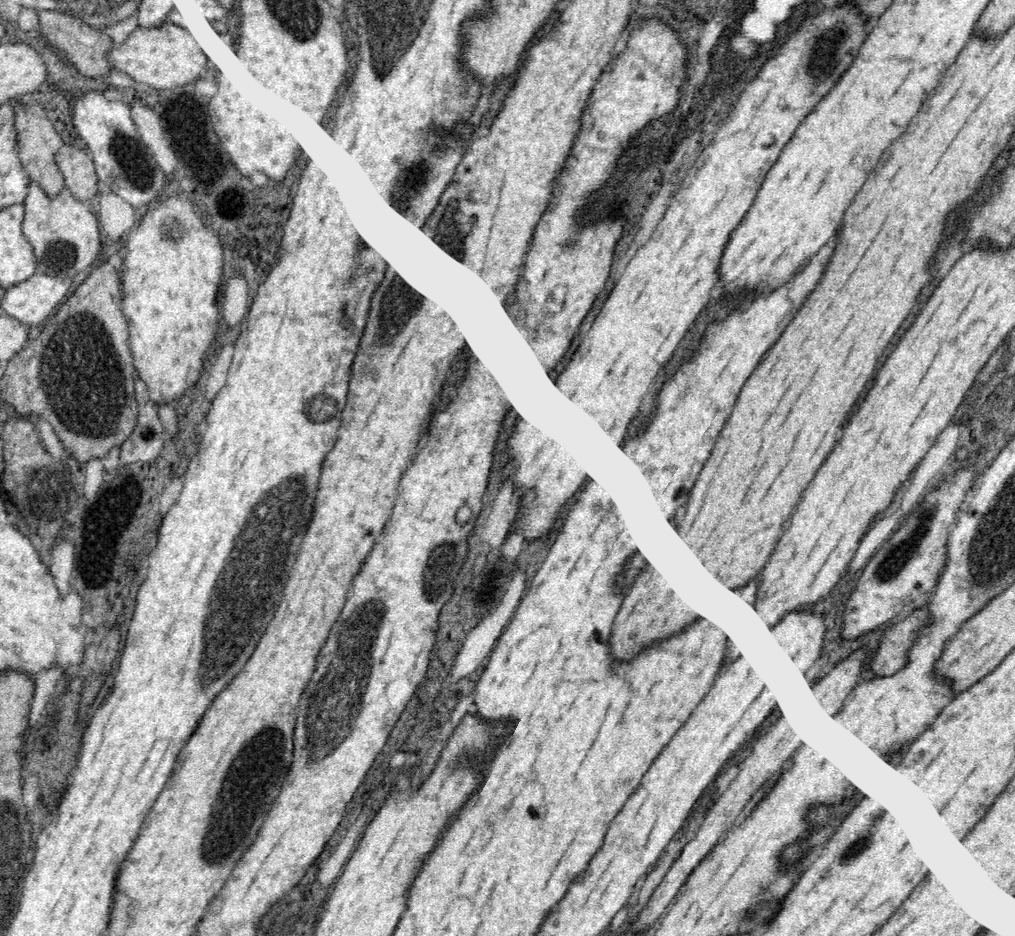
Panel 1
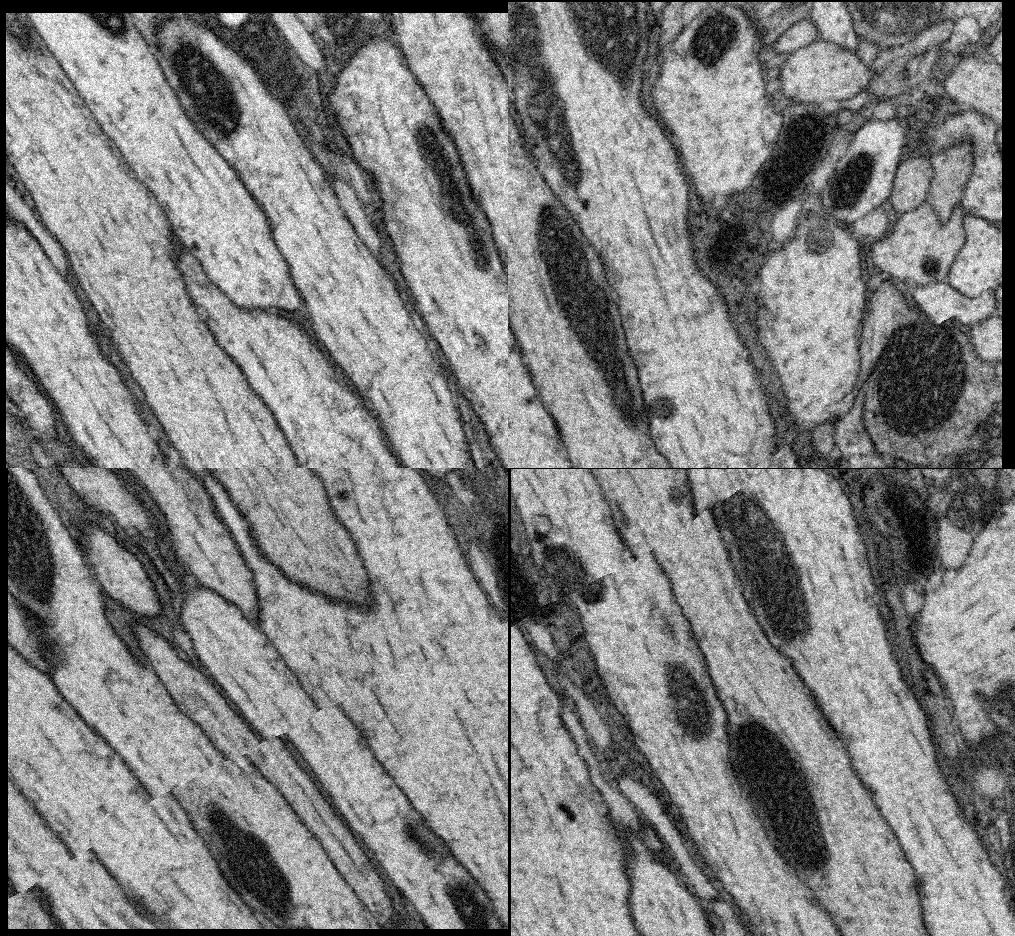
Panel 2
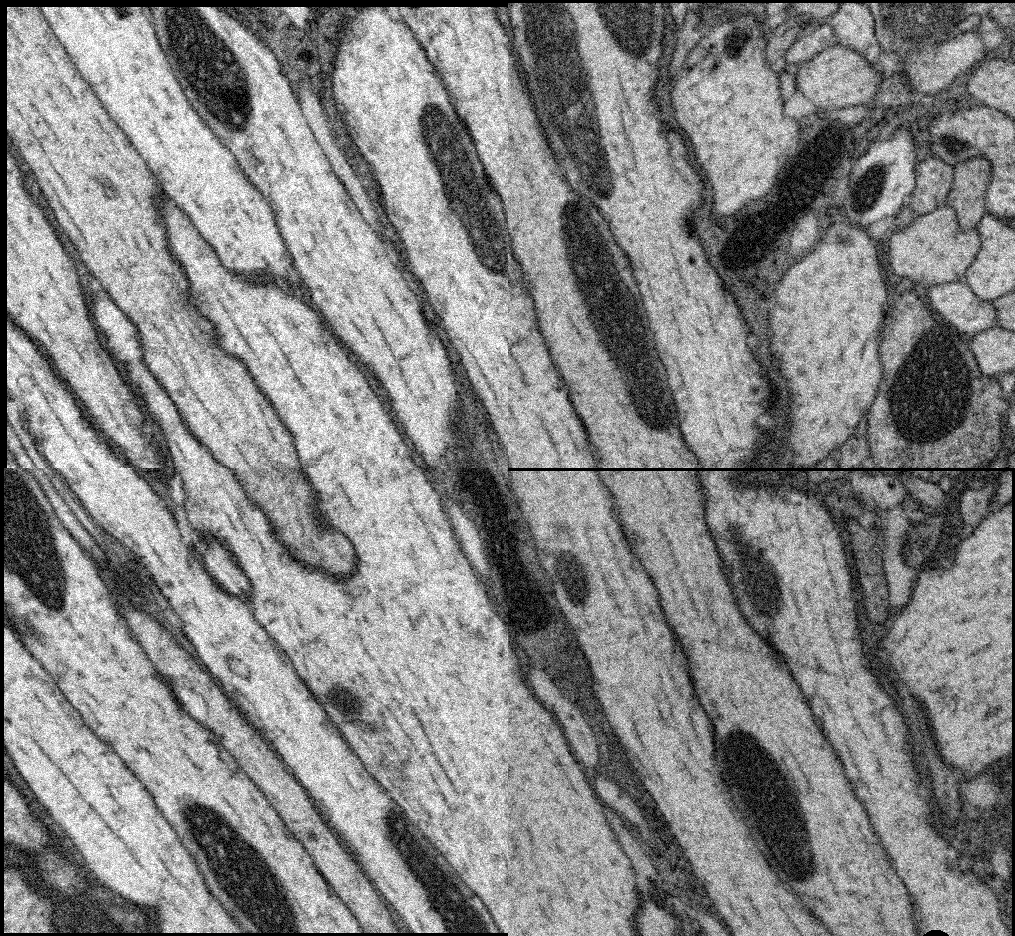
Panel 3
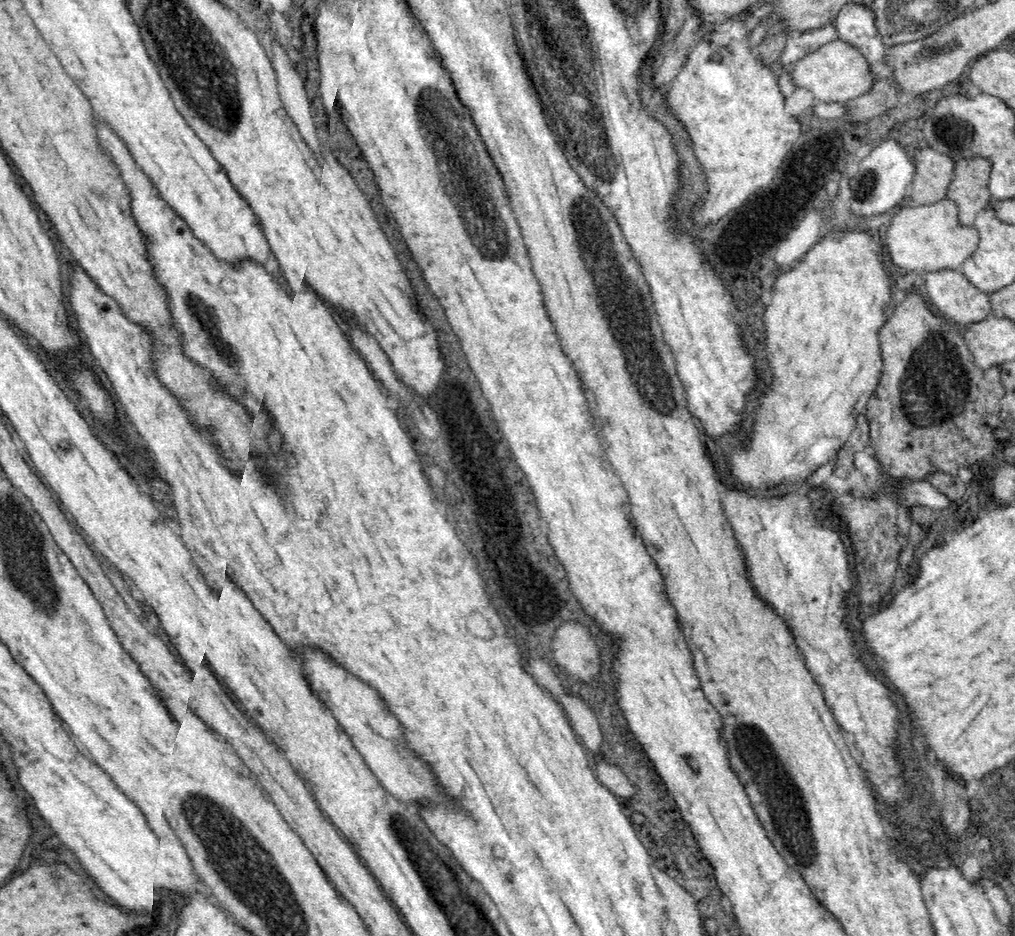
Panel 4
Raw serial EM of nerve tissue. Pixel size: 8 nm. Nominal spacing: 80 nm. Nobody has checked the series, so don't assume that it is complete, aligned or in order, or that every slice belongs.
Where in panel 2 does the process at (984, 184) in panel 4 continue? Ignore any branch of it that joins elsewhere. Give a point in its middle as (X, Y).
(952, 167)

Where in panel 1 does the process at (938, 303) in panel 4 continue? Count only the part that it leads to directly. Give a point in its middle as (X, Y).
(32, 301)

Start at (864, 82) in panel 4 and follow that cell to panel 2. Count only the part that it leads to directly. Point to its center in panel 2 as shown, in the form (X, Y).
(823, 72)

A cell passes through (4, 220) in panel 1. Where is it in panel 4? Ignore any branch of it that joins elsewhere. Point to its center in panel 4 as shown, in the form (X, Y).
(996, 264)

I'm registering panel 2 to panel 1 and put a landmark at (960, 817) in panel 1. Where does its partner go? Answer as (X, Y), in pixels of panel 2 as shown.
(62, 819)

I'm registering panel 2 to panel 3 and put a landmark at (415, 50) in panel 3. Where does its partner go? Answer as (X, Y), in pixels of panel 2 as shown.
(406, 61)

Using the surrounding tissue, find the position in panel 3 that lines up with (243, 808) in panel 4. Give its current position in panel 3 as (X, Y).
(244, 817)

